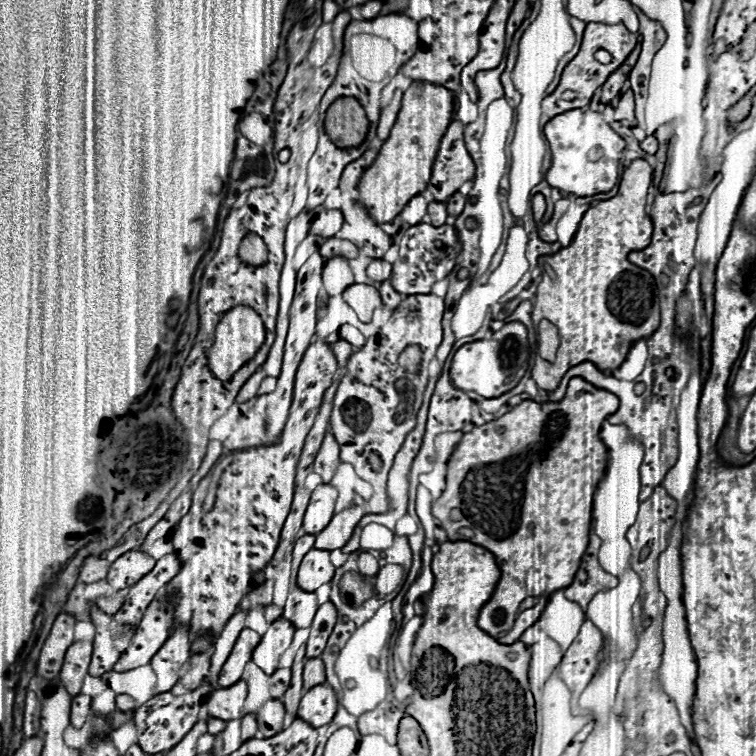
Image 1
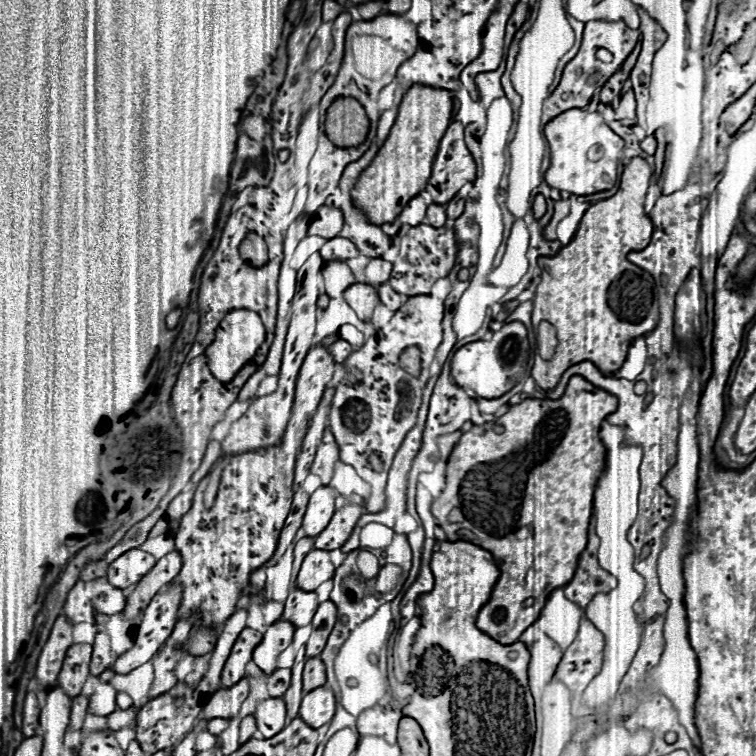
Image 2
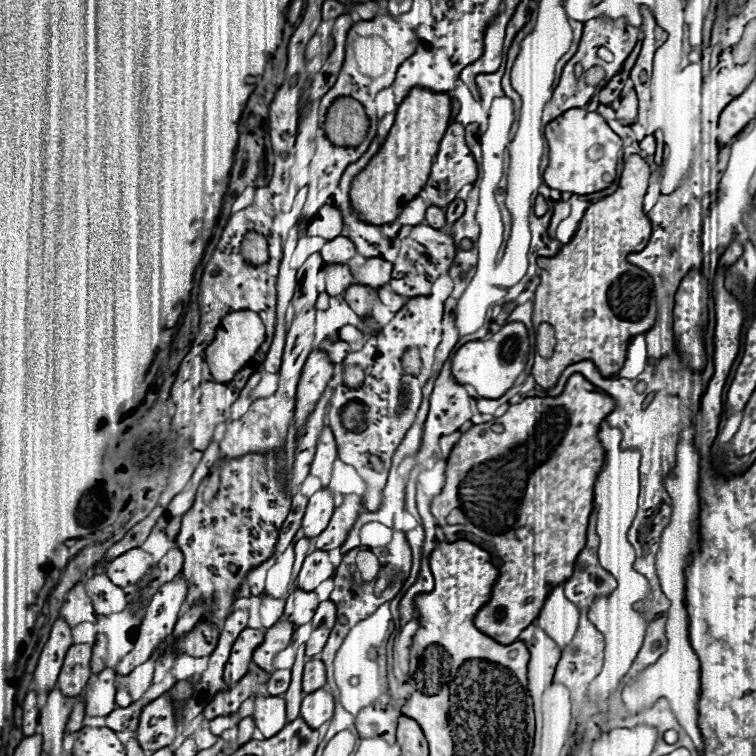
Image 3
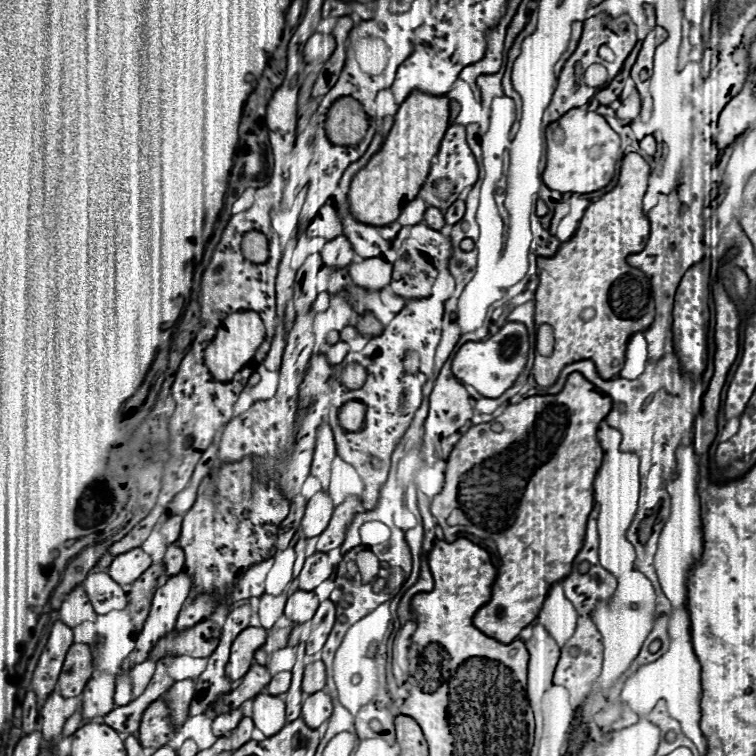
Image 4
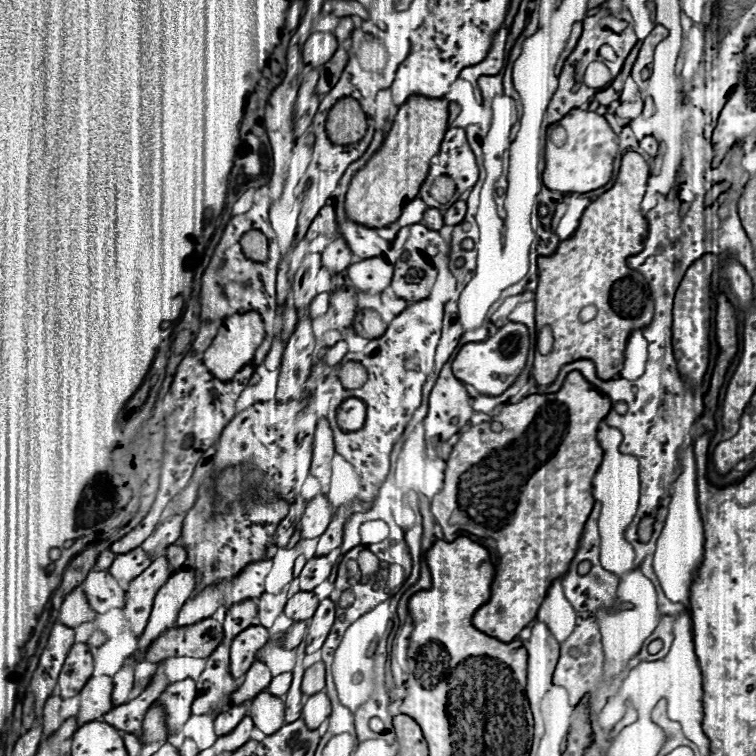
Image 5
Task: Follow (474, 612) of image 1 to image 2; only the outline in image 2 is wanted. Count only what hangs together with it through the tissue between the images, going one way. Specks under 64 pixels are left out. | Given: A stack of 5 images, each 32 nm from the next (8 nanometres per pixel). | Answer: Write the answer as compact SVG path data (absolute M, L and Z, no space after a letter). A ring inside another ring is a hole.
M458 540L458 542L442 542L442 544L438 546L438 550L432 554L430 566L432 566L432 572L434 572L434 580L436 580L436 582L434 582L434 590L432 590L432 592L422 594L422 596L418 596L418 600L416 600L416 604L418 604L418 608L420 608L420 630L416 632L416 638L414 634L412 657L406 660L406 664L400 664L400 660L394 658L394 646L391 652L380 649L377 666L378 670L380 670L380 674L385 678L378 681L387 683L388 678L394 677L400 682L400 677L397 678L397 673L408 673L408 671L413 669L413 667L410 666L411 662L416 662L416 660L420 662L420 658L424 656L424 652L426 652L428 648L440 646L440 648L446 650L446 654L452 656L452 660L456 660L456 664L460 664L460 668L462 668L464 664L468 664L468 662L474 662L474 660L464 660L464 656L500 656L500 660L486 660L486 662L498 664L498 666L502 666L502 668L510 670L518 682L528 682L528 678L526 678L526 668L528 668L530 661L530 652L528 648L524 646L524 642L514 642L514 644L504 646L504 644L492 640L488 634L480 632L480 630L476 628L476 624L474 624L474 622L476 622L476 612L480 612L480 608L490 600L492 584L496 584L496 580L498 580L498 576L500 576L500 570L496 568L496 564L494 564L494 560L492 560L492 554L490 554L490 552L484 552L484 548L480 548L480 546L476 546L476 544L472 544L472 542L464 542L464 540Z

